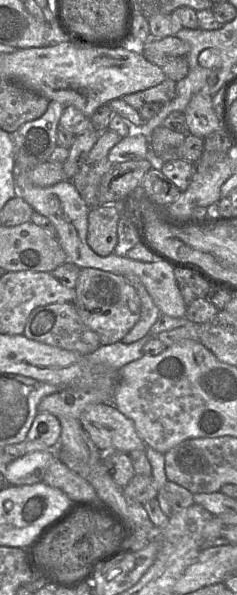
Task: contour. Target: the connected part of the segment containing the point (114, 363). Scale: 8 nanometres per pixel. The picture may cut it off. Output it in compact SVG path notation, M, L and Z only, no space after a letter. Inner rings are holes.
M149 333L134 343L126 344L121 341L105 344L86 357L91 364L107 365L119 371L125 365L143 357L145 344L154 337Z

